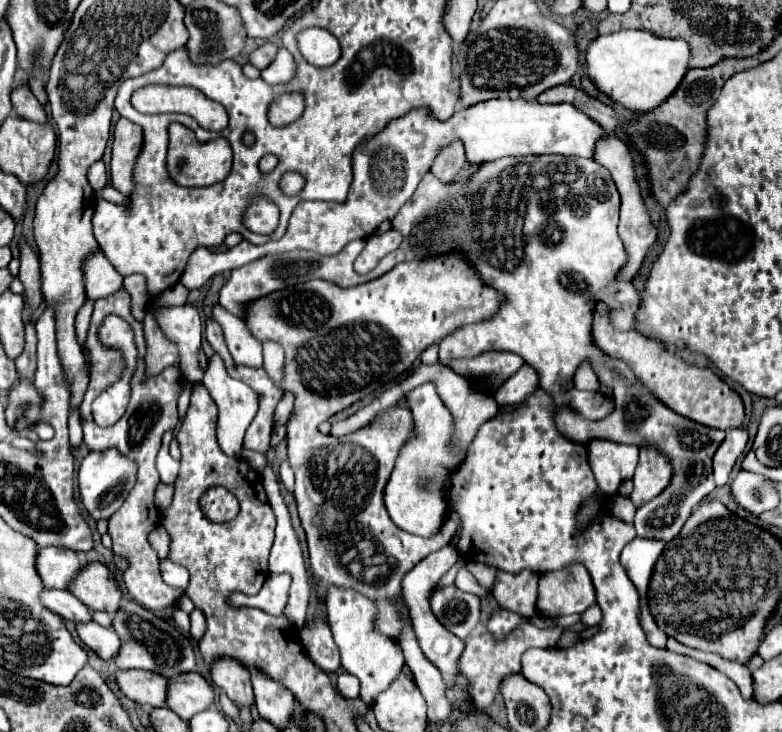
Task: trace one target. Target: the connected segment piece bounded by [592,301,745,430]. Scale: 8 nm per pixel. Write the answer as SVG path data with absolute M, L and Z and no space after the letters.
M599 301L593 316L592 334L596 344L609 356L623 360L635 372L635 378L653 394L653 398L657 398L659 402L669 406L669 410L673 410L693 422L709 426L709 428L725 430L729 426L733 426L733 428L741 426L741 420L745 416L743 402L741 402L739 394L729 390L729 386L717 374L713 374L709 368L697 368L693 364L687 364L679 358L675 358L673 352L659 346L655 340L645 338L639 332L613 330L607 314L609 314L609 308L605 306L604 302Z

